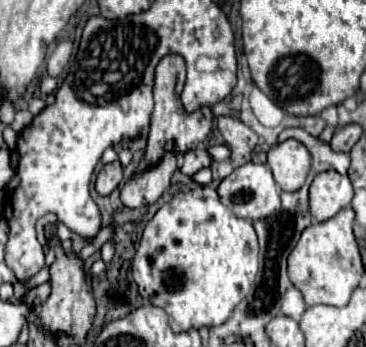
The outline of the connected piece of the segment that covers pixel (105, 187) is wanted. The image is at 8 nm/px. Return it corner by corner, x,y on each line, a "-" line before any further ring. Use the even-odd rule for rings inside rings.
113,162
113,164
105,164
95,180
95,188
101,196
109,196
123,180
123,168
119,162

